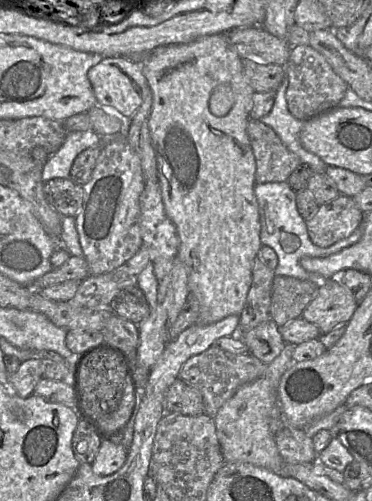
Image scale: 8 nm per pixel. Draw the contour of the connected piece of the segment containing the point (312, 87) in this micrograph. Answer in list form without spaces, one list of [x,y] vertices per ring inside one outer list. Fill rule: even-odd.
[[[310,44],[291,46],[284,68],[288,79],[285,94],[288,110],[295,118],[302,121],[308,121],[338,107],[339,101],[349,88],[347,83],[334,72],[324,56]]]

